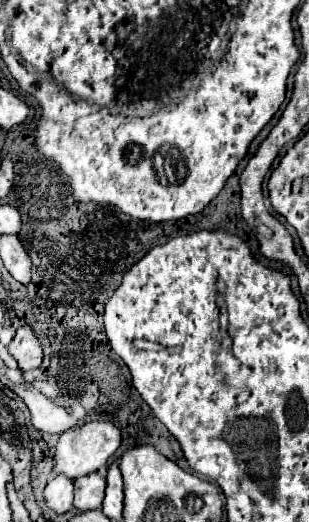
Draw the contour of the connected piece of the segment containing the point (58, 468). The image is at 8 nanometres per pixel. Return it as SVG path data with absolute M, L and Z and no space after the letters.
M94 420L94 422L74 426L66 434L60 434L60 440L52 456L52 472L62 474L70 480L88 476L92 472L98 472L106 464L106 460L116 452L118 446L120 446L120 430L110 422Z

